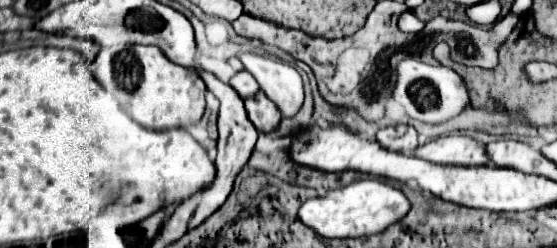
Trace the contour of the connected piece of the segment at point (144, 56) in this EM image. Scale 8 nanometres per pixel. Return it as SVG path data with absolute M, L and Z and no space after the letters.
M132 44L114 54L112 48L102 48L90 64L96 80L124 108L124 112L148 130L188 128L204 114L206 86L192 68L182 68L170 62L156 46Z

